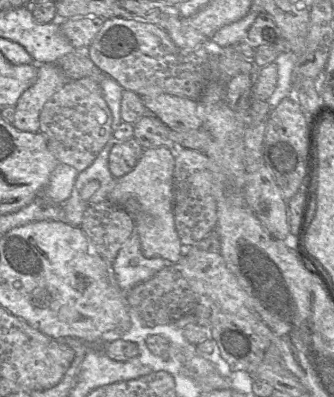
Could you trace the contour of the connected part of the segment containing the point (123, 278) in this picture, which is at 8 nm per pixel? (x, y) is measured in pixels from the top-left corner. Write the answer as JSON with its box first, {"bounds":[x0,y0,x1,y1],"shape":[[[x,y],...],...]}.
{"bounds":[114,233,171,292],"shape":[[[134,233],[119,250],[114,261],[115,280],[123,292],[152,278],[157,272],[171,264],[160,257],[143,255],[138,235]]]}

